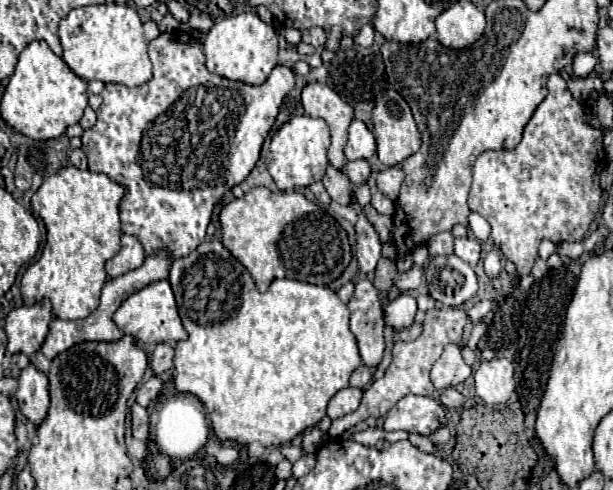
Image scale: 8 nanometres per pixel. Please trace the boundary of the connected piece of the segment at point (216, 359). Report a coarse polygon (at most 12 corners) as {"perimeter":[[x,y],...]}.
{"perimeter":[[220,240],[168,282],[176,390],[218,440],[292,442],[362,364],[336,292],[258,292]]}

